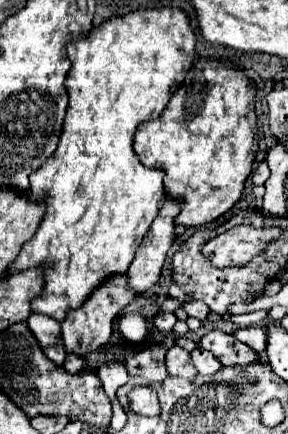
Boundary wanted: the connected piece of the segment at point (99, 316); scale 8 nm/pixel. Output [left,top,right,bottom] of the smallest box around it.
[62,275,136,357]

